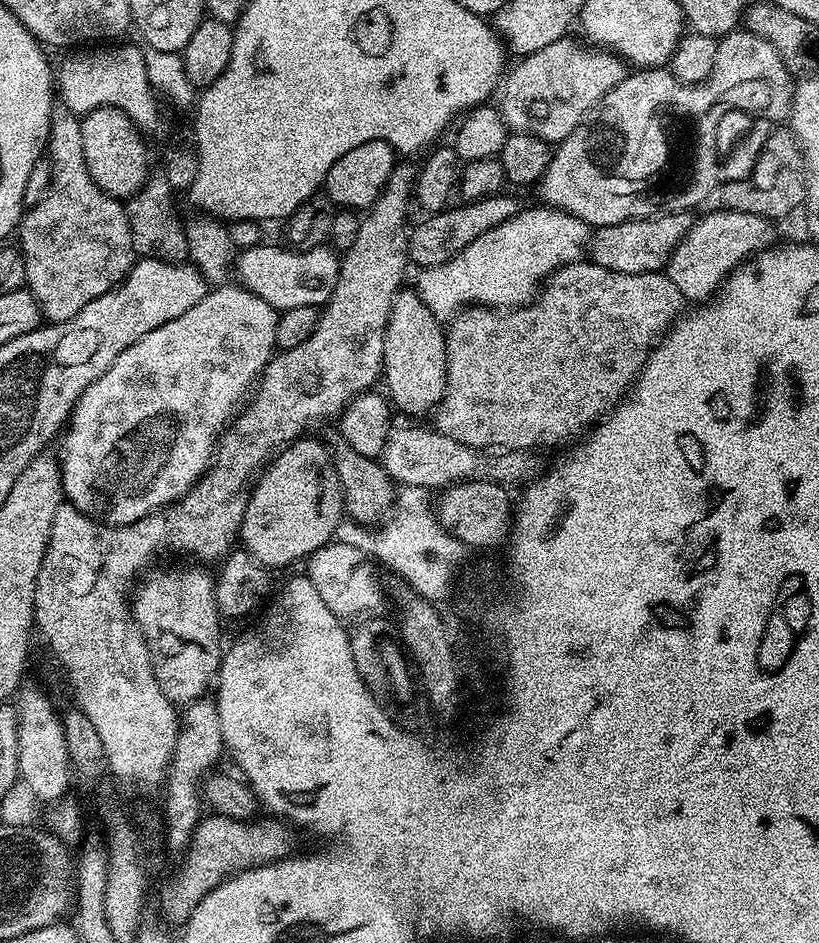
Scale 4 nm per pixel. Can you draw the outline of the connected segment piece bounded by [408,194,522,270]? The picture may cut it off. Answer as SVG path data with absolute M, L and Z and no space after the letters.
M504 195L487 196L484 200L474 200L460 206L464 208L452 206L443 212L429 215L425 224L420 224L417 228L415 225L411 229L408 238L409 261L415 267L417 264L417 269L420 270L442 266L442 262L450 262L454 254L462 254L462 250L466 250L474 238L486 234L486 230L514 218L522 210L522 204L518 197Z

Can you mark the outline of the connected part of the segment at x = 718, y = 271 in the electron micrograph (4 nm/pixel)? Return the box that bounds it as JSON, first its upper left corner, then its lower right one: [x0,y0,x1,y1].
[666,211,773,301]

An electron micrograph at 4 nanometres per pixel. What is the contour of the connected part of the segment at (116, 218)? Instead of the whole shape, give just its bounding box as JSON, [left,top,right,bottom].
[18,111,134,322]

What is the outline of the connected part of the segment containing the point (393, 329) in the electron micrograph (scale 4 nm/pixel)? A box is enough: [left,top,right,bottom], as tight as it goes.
[382,290,448,416]

